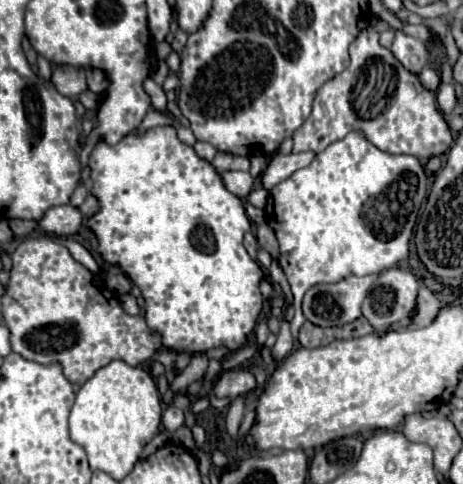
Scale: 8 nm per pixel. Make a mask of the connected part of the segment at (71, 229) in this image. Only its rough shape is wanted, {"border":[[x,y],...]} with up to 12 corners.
{"border":[[71,205],[51,207],[39,227],[57,237],[81,227],[81,213]]}

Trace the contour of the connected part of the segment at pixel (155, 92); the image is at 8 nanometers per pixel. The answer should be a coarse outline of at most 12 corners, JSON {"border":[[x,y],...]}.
{"border":[[145,77],[143,87],[157,111],[165,111],[165,91]]}

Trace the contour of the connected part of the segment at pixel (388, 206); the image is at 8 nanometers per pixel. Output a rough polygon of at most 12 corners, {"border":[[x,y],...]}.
{"border":[[351,131],[269,191],[299,311],[307,289],[409,255],[413,155]]}

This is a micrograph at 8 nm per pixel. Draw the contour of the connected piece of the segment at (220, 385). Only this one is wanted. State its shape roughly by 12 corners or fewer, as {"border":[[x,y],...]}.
{"border":[[223,371],[215,383],[217,397],[245,395],[255,387],[249,371]]}

